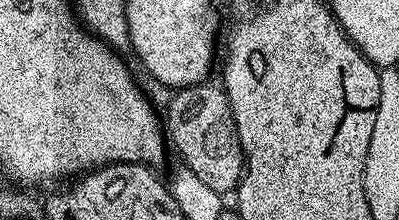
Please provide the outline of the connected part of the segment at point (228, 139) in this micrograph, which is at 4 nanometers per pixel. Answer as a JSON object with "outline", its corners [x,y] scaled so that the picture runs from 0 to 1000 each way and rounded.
{"outline":[[[499,382],[439,405],[436,450],[429,455],[416,518],[411,500],[411,564],[434,677],[439,664],[456,714],[454,750],[491,782],[491,800],[501,800],[501,818],[511,818],[521,855],[566,891],[574,886],[574,864],[579,877],[607,823],[612,705],[564,405],[554,386],[526,386]]]}

